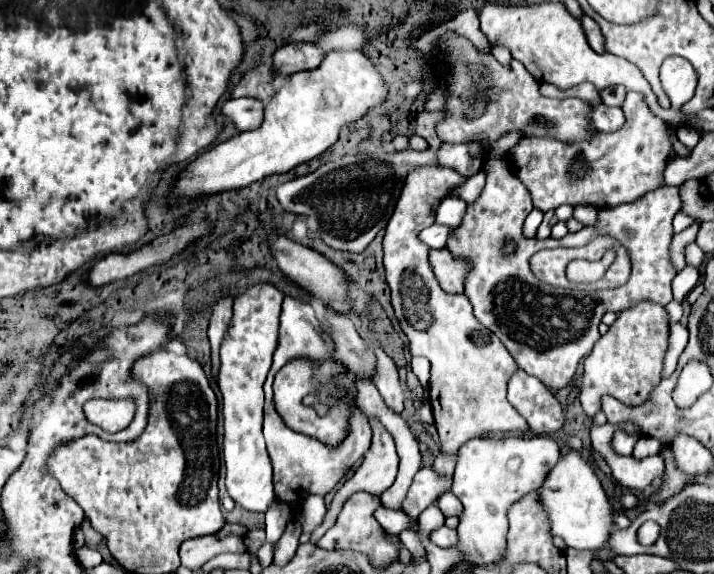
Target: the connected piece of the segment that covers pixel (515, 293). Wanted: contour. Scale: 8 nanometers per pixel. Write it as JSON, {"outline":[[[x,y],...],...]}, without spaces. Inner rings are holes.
{"outline":[[[497,158],[497,160],[487,160],[485,188],[473,204],[467,204],[467,212],[465,212],[461,224],[457,228],[451,228],[449,238],[447,238],[447,248],[455,256],[465,256],[473,262],[473,270],[465,282],[465,296],[473,304],[477,320],[503,342],[503,346],[511,352],[511,356],[515,358],[519,368],[523,368],[527,374],[539,378],[547,388],[557,390],[557,388],[563,388],[569,384],[569,380],[573,378],[573,374],[577,370],[577,364],[593,350],[595,342],[599,340],[597,326],[599,326],[605,312],[625,310],[625,308],[637,304],[639,300],[655,300],[663,306],[667,306],[673,300],[671,280],[675,278],[677,268],[671,262],[671,250],[669,250],[671,240],[673,240],[671,222],[673,222],[673,216],[677,212],[681,212],[681,206],[683,206],[683,200],[681,200],[679,188],[677,186],[661,186],[661,188],[641,196],[637,202],[599,210],[599,218],[593,226],[585,226],[583,230],[579,230],[575,234],[567,234],[561,240],[525,238],[523,224],[529,212],[534,208],[531,195],[527,192],[527,188],[519,182],[519,178],[515,178],[515,172],[507,166],[507,162],[503,158]],[[597,236],[611,236],[611,238],[619,240],[621,246],[627,250],[629,260],[631,260],[631,276],[623,286],[613,288],[613,290],[595,290],[595,292],[591,292],[591,290],[565,290],[565,288],[543,284],[531,272],[529,258],[535,252],[539,252],[543,248],[559,248],[559,246],[581,248],[581,246],[587,246],[589,242],[593,242]],[[507,238],[517,242],[517,252],[511,256],[501,254],[501,246]]]}

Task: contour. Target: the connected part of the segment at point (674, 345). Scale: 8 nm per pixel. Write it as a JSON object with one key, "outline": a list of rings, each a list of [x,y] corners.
{"outline":[[[681,322],[670,326],[669,348],[664,358],[663,379],[668,378],[675,371],[678,359],[688,342],[688,330]]]}

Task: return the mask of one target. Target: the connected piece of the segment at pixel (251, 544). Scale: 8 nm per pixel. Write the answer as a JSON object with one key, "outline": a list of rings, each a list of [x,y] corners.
{"outline":[[[254,529],[247,532],[244,536],[244,542],[247,547],[247,550],[251,553],[256,553],[259,548],[265,542],[265,531]]]}

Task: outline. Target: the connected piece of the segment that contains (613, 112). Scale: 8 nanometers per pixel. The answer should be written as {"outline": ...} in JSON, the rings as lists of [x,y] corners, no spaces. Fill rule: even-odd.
{"outline":[[[599,104],[595,108],[591,108],[589,112],[589,118],[593,122],[593,126],[599,130],[599,132],[615,132],[623,126],[625,122],[625,114],[621,108],[609,108],[605,104]]]}

